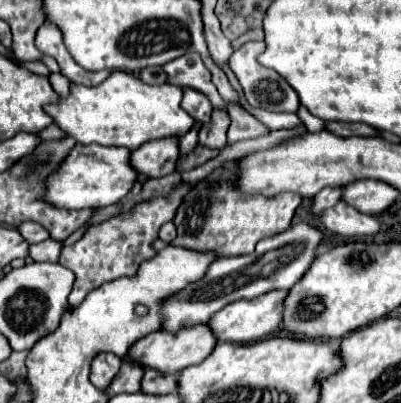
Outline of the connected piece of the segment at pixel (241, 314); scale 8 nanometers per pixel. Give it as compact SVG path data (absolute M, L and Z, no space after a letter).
M272 290L266 292L258 298L252 300L236 300L228 306L224 306L220 312L216 312L216 316L212 316L212 320L208 322L212 326L212 330L216 332L220 342L234 342L234 344L248 344L248 342L256 342L260 338L272 336L274 332L278 332L282 328L282 308L284 308L284 300L288 296L288 290Z

